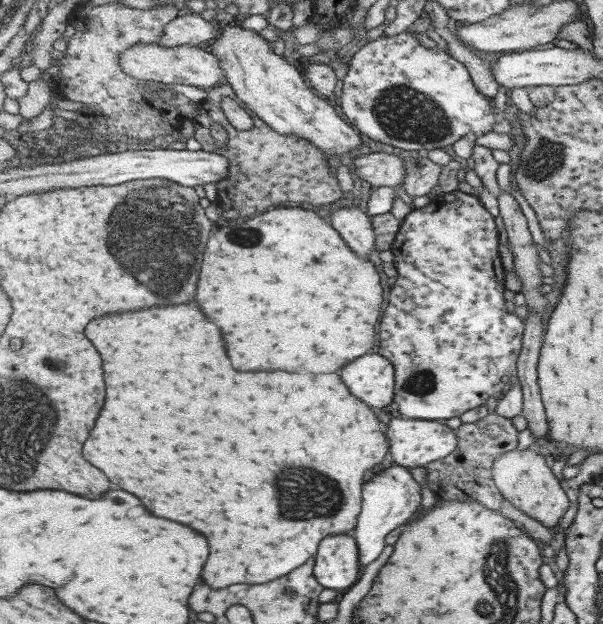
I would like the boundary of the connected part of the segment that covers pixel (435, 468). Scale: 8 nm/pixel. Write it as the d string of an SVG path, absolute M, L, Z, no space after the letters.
M494 411L473 424L461 423L457 434L460 444L455 452L426 466L428 486L444 500L476 501L490 510L502 510L505 496L495 483L493 466L500 456L516 448L518 432L512 420Z

